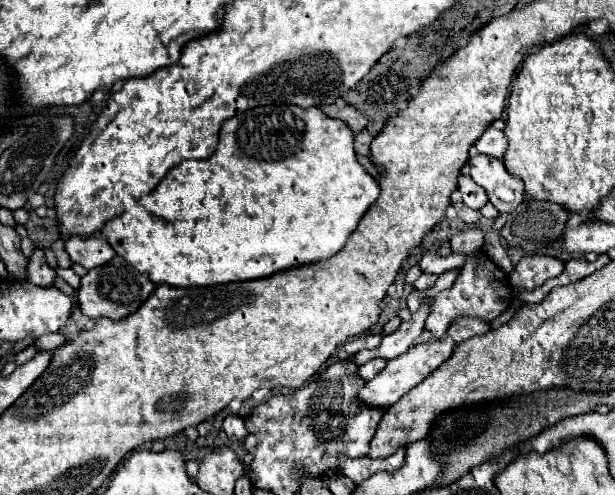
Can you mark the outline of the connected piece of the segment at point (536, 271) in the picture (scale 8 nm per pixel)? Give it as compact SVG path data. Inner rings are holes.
M524 256L510 274L510 284L514 288L538 288L548 278L562 274L564 262L550 256Z

